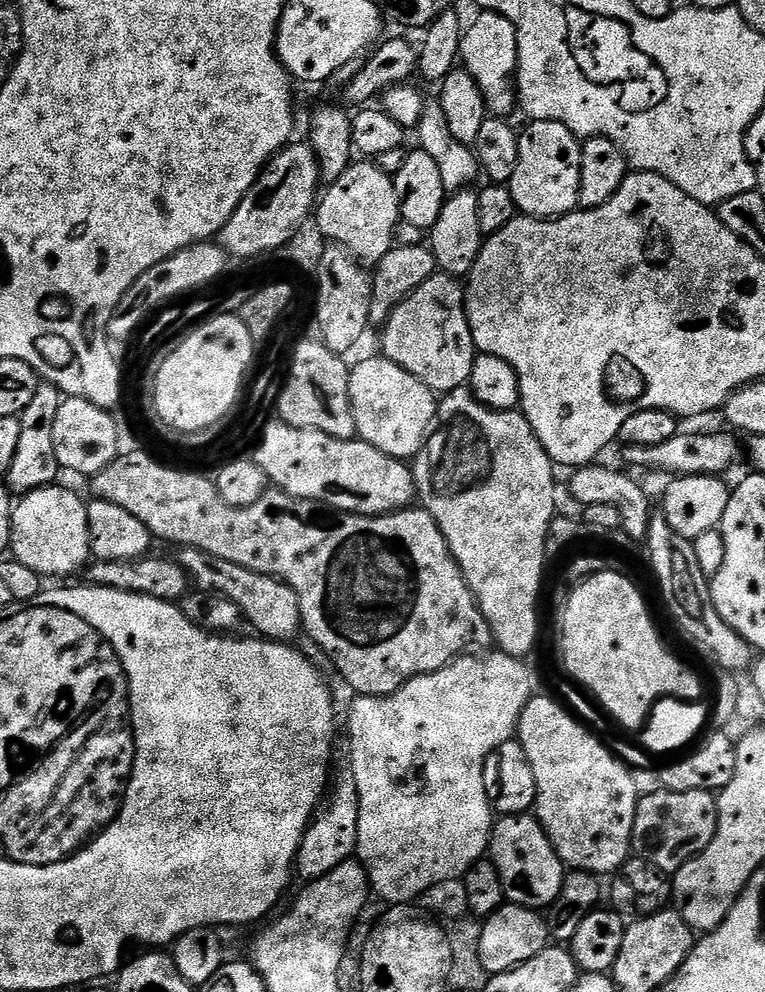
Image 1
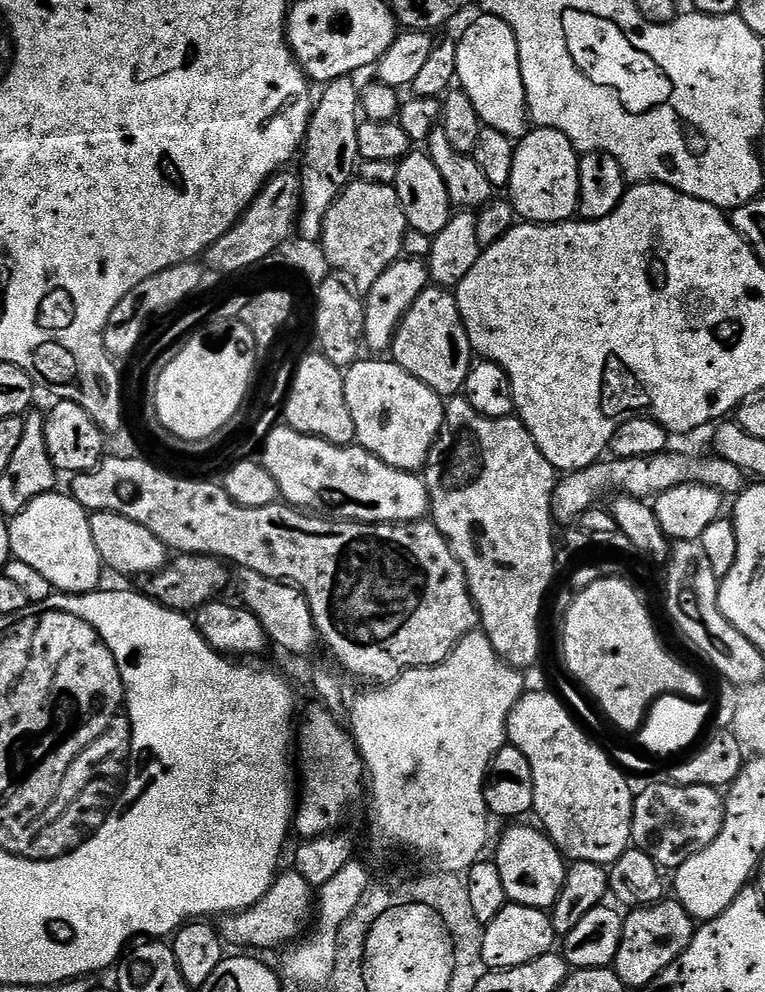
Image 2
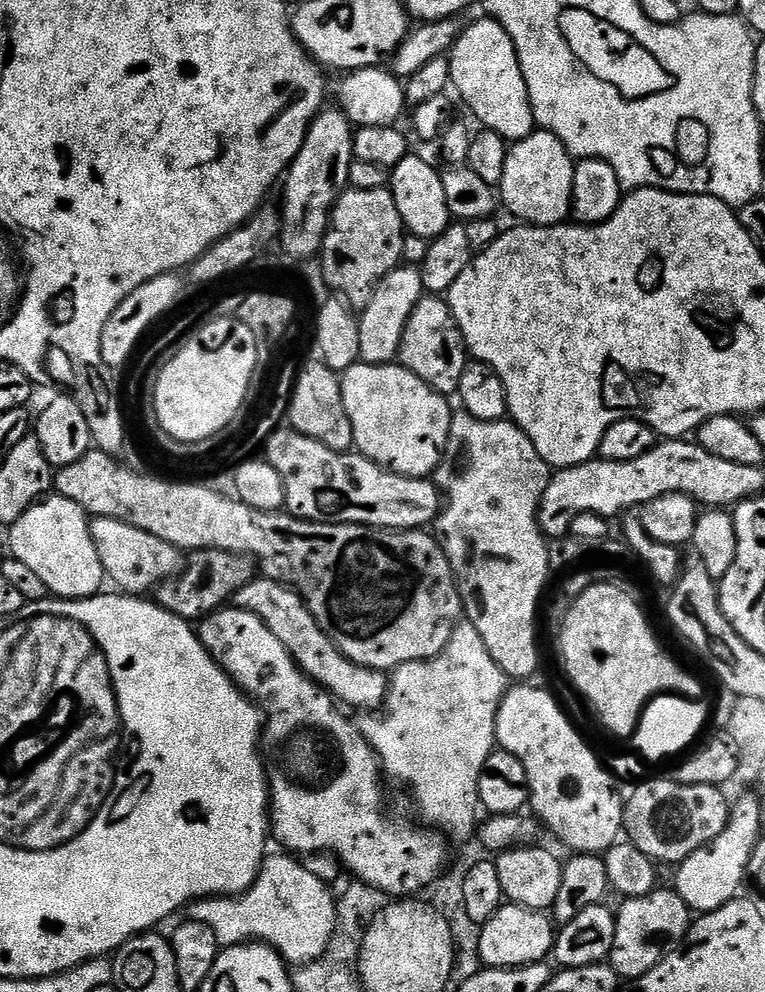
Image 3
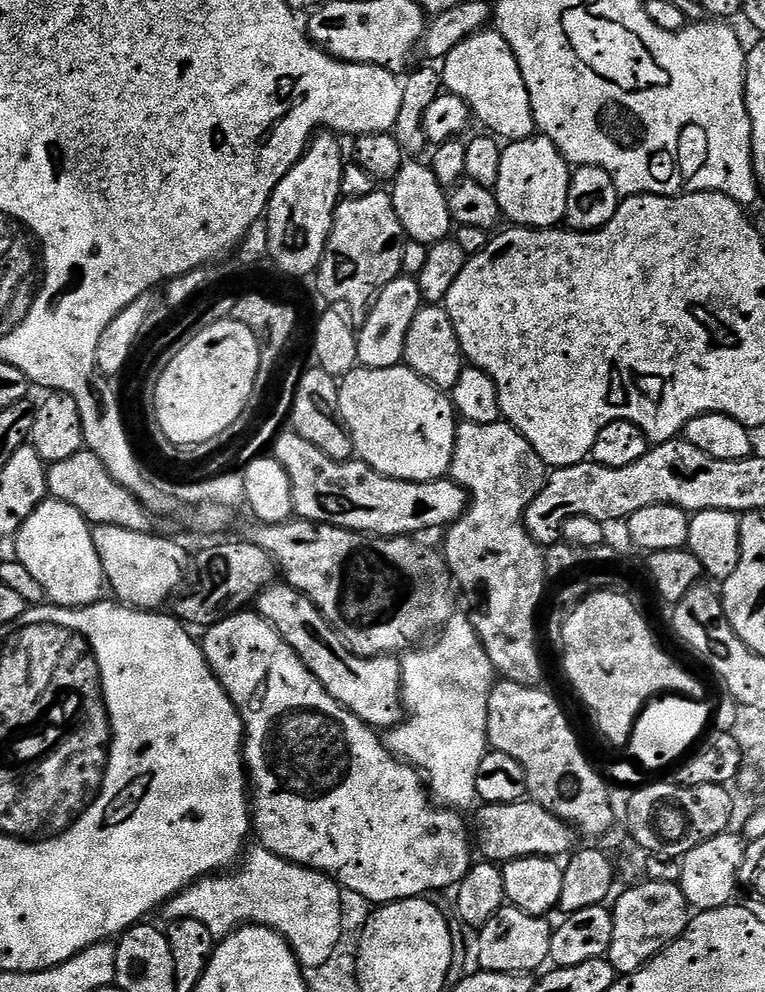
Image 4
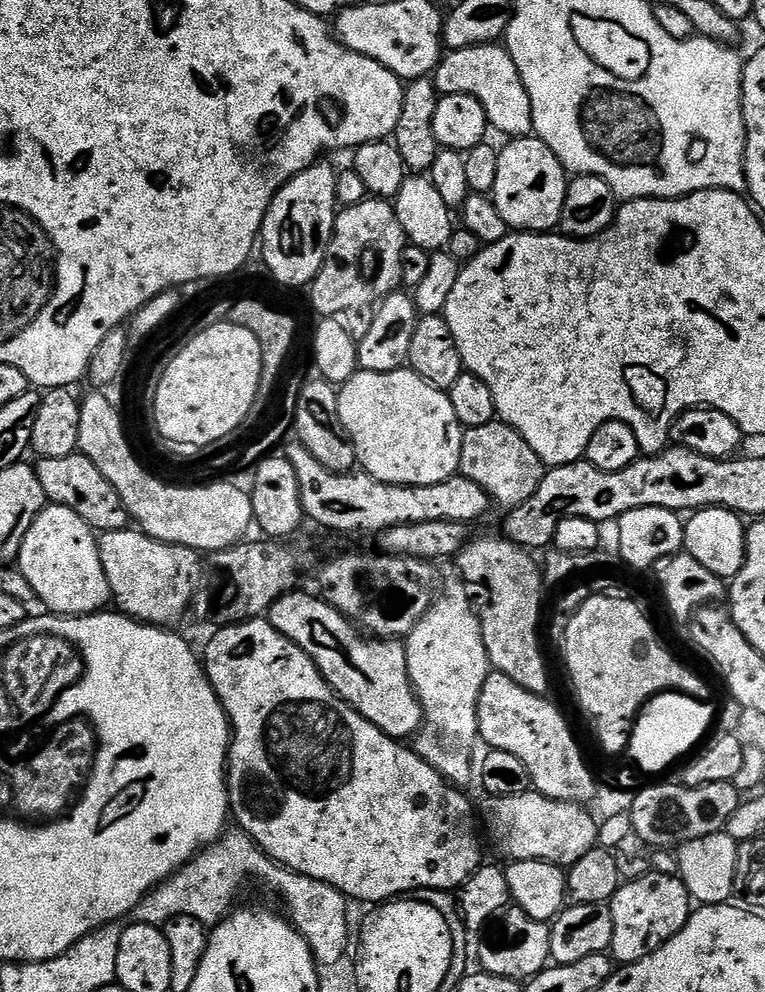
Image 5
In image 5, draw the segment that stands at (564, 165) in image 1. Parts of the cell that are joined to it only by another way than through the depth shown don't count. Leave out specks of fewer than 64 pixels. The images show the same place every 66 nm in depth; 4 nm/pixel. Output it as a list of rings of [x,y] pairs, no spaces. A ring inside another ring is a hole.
[[[532,134],[519,138],[521,140],[512,140],[505,148],[499,149],[498,178],[490,195],[498,206],[498,214],[506,218],[509,229],[548,234],[562,218],[562,202],[566,202],[570,176],[546,142],[537,140]]]

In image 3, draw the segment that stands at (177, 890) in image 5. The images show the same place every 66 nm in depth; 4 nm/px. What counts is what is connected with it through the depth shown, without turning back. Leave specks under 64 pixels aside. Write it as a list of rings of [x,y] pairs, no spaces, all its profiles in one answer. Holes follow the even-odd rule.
[[[284,852],[277,853],[265,857],[256,880],[247,891],[239,896],[209,896],[202,900],[194,900],[188,905],[186,912],[191,919],[214,930],[221,949],[257,942],[274,948],[289,965],[301,967],[314,964],[327,955],[333,939],[337,926],[337,897],[335,893],[332,894],[332,888],[306,870],[299,859]]]

